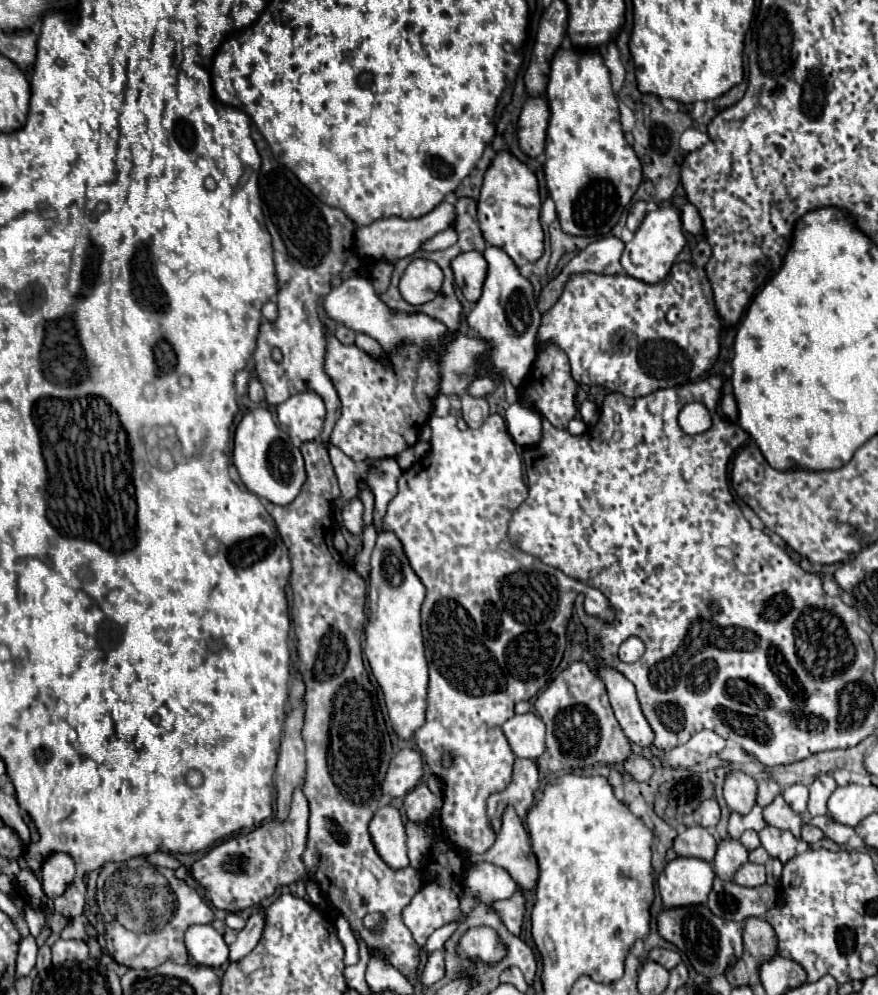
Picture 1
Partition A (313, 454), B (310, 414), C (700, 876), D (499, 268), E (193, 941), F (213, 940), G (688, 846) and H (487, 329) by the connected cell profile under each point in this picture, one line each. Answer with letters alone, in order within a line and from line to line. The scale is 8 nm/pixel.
A
B
C
D H
E F
G

